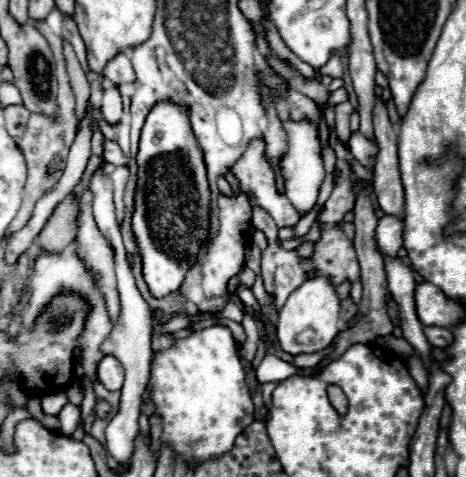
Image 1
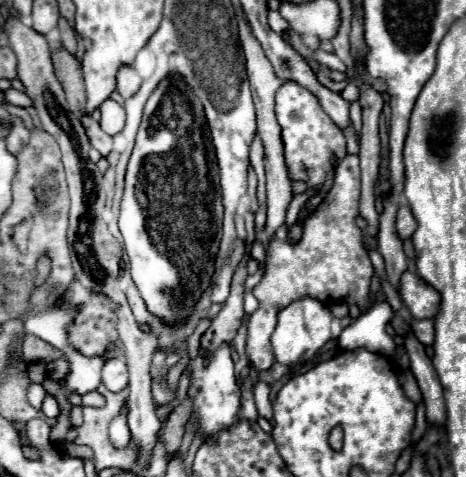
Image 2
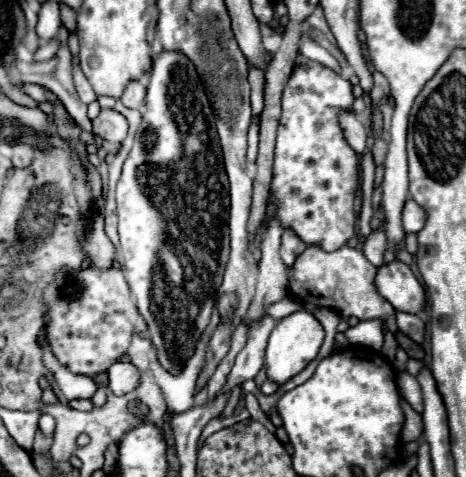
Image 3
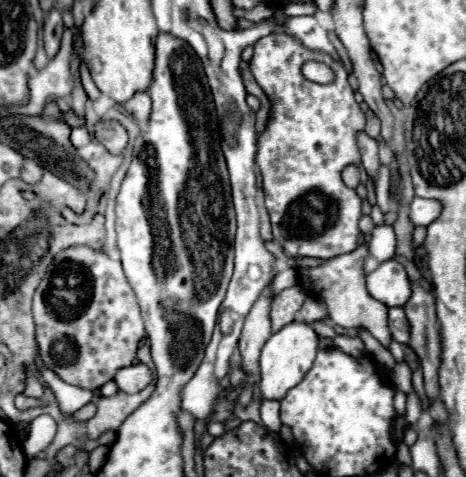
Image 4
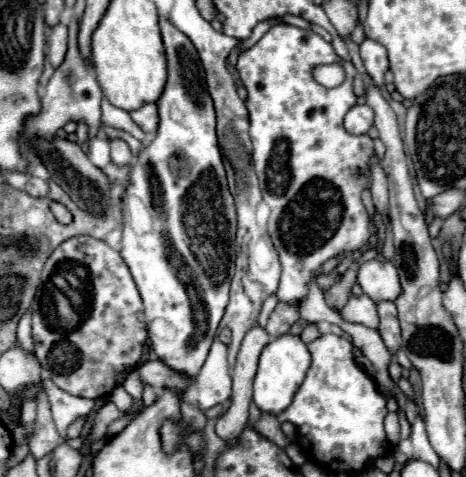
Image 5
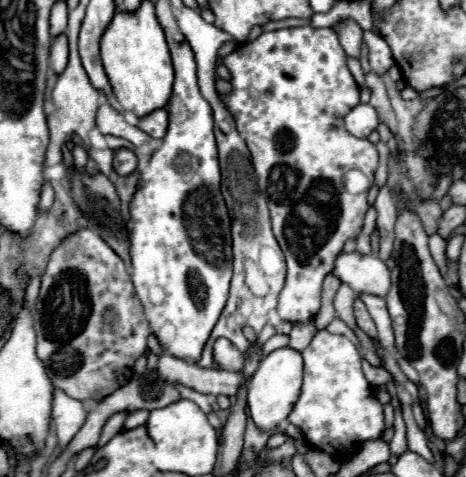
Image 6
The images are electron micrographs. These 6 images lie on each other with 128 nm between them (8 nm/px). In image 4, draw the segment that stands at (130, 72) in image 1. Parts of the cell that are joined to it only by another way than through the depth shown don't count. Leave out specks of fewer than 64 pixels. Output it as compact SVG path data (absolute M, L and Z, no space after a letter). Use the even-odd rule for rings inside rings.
M136 92L128 102L124 102L124 108L128 114L132 114L140 122L148 122L150 116L150 96L148 92Z

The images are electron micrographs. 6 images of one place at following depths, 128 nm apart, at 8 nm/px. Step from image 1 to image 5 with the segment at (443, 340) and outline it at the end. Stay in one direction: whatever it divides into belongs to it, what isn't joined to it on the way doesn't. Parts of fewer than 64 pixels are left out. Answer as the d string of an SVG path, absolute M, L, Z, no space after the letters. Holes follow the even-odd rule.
M378 302L378 314L380 314L378 332L386 348L394 354L400 348L400 324L398 324L394 302Z

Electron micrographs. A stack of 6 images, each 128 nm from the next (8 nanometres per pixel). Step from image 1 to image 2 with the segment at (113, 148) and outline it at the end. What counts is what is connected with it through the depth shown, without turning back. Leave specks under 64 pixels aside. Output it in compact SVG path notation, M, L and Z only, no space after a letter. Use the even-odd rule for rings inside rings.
M82 114L82 124L84 124L84 128L86 128L86 134L88 134L88 138L90 138L90 144L106 158L108 154L110 154L110 150L112 150L112 138L100 128L100 124L98 122L94 122L90 116L86 116L86 114Z

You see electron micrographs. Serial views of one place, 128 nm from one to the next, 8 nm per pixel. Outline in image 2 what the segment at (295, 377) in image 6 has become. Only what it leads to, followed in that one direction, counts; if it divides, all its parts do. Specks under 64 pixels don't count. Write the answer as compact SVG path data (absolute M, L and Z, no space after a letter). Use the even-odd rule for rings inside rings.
M304 296L288 304L284 310L280 310L278 326L272 334L272 346L274 346L276 360L284 366L296 366L296 364L304 364L310 358L314 358L316 352L332 338L330 322L332 322L330 308L316 298Z

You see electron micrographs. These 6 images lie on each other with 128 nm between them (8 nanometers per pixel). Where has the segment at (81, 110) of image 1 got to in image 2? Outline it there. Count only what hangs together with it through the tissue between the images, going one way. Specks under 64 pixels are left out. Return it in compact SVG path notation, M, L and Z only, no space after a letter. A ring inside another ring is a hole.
M64 18L58 20L58 30L60 30L60 34L62 34L62 46L74 56L74 54L76 54L76 38L74 38L72 28L68 26L68 22L66 22Z

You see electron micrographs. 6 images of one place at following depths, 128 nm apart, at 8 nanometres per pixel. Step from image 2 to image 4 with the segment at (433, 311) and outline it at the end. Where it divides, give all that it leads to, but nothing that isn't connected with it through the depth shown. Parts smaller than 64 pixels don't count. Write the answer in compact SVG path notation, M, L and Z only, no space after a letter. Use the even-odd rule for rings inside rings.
M386 260L374 272L370 272L366 278L366 286L376 300L384 302L390 308L404 306L412 296L408 274L396 260Z

